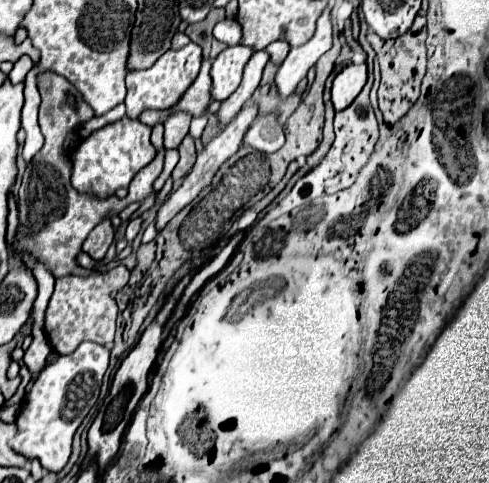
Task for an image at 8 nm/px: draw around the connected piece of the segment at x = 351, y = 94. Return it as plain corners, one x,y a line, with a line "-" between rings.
350,64
342,72
338,72
332,84
334,108
336,110
348,108
364,88
364,84
366,84
366,64

